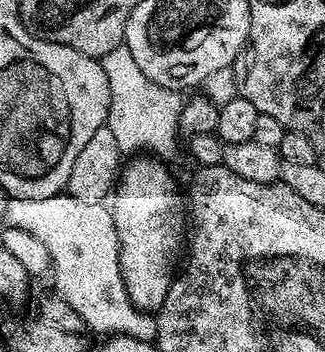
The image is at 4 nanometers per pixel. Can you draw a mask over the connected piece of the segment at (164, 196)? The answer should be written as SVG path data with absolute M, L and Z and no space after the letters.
M146 157L150 158L134 158L131 162L129 159L121 167L112 191L112 211L121 246L122 285L139 310L156 312L164 304L164 296L168 296L168 288L176 277L188 218L184 213L183 191L182 194L178 191L169 168L157 157Z

